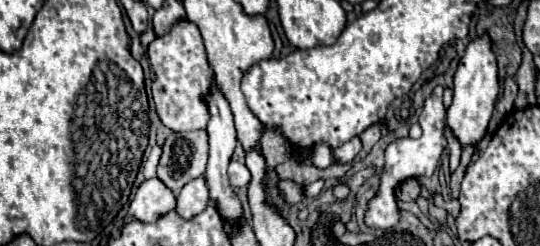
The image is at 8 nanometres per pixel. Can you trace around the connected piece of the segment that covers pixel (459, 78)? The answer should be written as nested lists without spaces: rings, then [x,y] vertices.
[[[482,35],[476,41],[468,43],[466,55],[460,59],[460,65],[454,75],[454,99],[448,107],[448,127],[462,147],[476,147],[488,131],[494,103],[500,93],[496,57],[490,49],[490,37]]]

